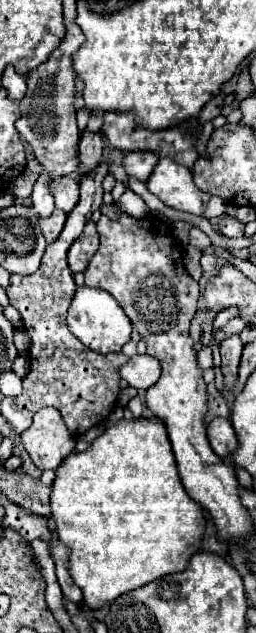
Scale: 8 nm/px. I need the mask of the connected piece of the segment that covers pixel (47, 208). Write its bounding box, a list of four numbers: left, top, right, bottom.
[32,178,54,216]

